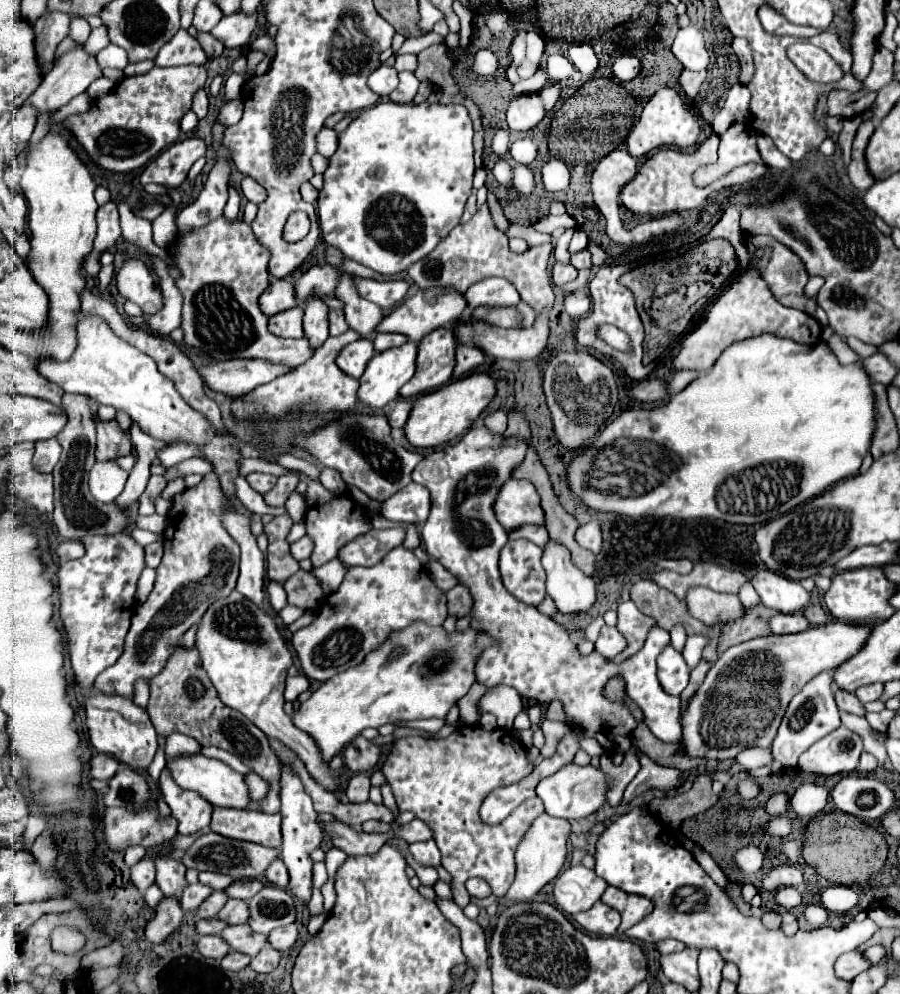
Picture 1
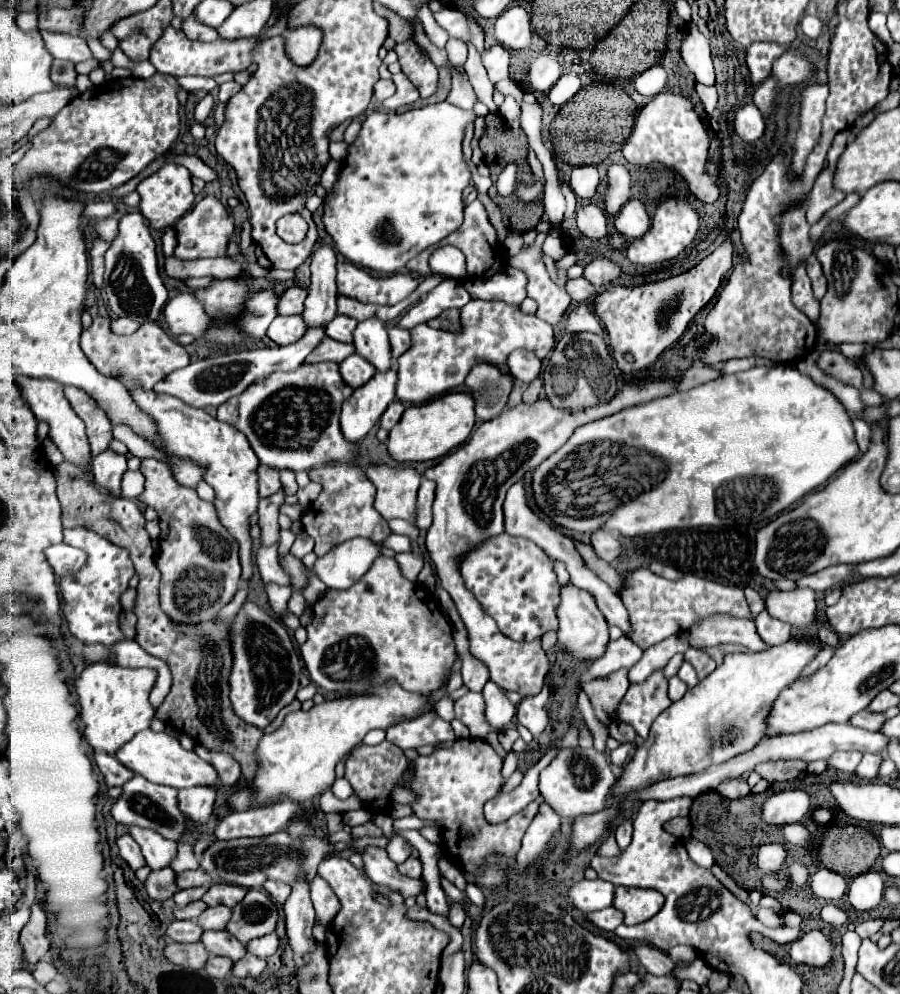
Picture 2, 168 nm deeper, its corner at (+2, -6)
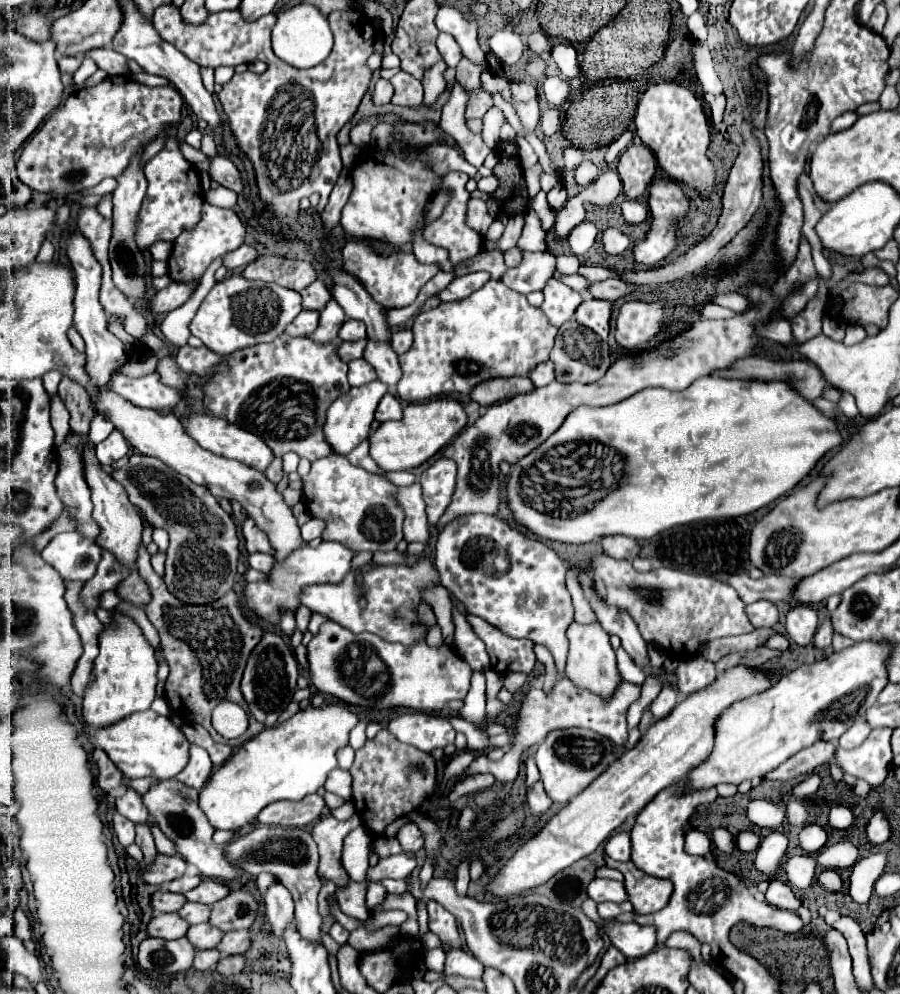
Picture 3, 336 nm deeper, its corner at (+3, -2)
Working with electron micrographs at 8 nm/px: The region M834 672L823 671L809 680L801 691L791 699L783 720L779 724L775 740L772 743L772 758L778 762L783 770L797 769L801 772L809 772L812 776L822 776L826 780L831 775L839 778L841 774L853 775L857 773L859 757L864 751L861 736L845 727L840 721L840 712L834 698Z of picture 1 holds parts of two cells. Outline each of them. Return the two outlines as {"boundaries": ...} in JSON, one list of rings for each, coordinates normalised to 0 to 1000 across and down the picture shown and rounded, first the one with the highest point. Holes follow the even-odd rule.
{"boundaries":[[[[914,675],[899,684],[879,703],[858,747],[859,766],[864,767],[870,775],[886,774],[889,760],[936,728],[927,692],[927,676]]],[[[934,728],[889,760],[886,775],[913,781],[952,778],[954,762],[960,756],[957,740]]]]}

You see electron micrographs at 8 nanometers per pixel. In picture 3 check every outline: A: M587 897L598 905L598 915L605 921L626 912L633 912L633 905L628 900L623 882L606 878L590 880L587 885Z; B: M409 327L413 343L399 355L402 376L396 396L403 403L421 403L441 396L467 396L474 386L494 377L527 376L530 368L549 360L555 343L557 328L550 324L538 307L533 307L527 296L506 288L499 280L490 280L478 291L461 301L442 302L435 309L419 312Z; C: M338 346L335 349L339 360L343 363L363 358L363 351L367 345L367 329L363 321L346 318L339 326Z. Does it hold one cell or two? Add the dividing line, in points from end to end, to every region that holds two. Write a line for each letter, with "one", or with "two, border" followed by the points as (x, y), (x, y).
A: two, border (626, 900), (622, 902), (605, 901), (598, 904)
B: one
C: two, border (366, 338), (352, 341), (338, 341)

